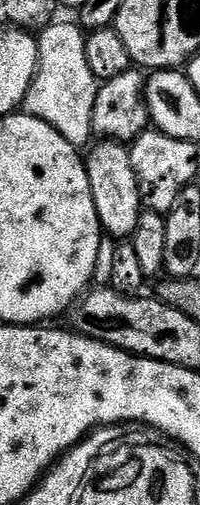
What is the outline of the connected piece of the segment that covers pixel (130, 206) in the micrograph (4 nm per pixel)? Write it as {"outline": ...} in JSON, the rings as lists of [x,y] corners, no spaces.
{"outline":[[[109,138],[99,139],[97,143],[84,156],[88,186],[92,186],[92,198],[96,202],[96,214],[107,237],[115,236],[115,241],[126,242],[133,237],[144,211],[140,186],[136,182],[136,170],[132,170],[130,149],[125,143]]]}

